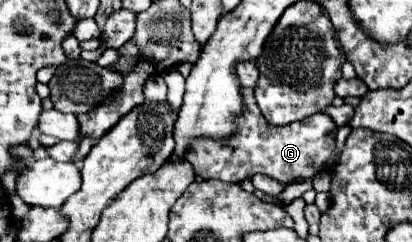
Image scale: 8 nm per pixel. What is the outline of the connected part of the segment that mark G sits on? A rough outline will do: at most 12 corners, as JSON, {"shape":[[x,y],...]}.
{"shape":[[242,88],[238,132],[198,138],[186,160],[204,180],[314,178],[338,128],[318,112],[276,128]]}

